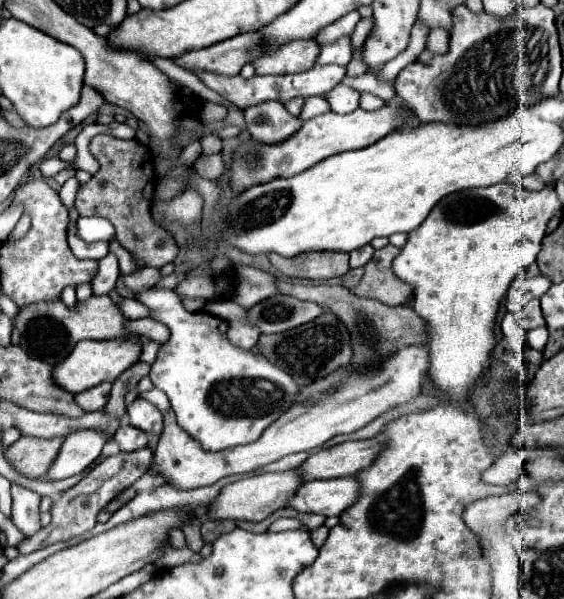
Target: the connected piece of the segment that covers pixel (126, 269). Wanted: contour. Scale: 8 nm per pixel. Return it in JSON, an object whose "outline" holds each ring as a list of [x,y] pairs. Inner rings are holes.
{"outline":[[[113,241],[113,243],[109,243],[111,245],[111,249],[113,249],[113,253],[117,255],[117,259],[119,259],[119,265],[121,265],[121,275],[133,275],[135,273],[135,263],[133,263],[133,257],[127,253],[127,251],[119,251],[121,247],[119,247],[119,243],[117,241]]]}

